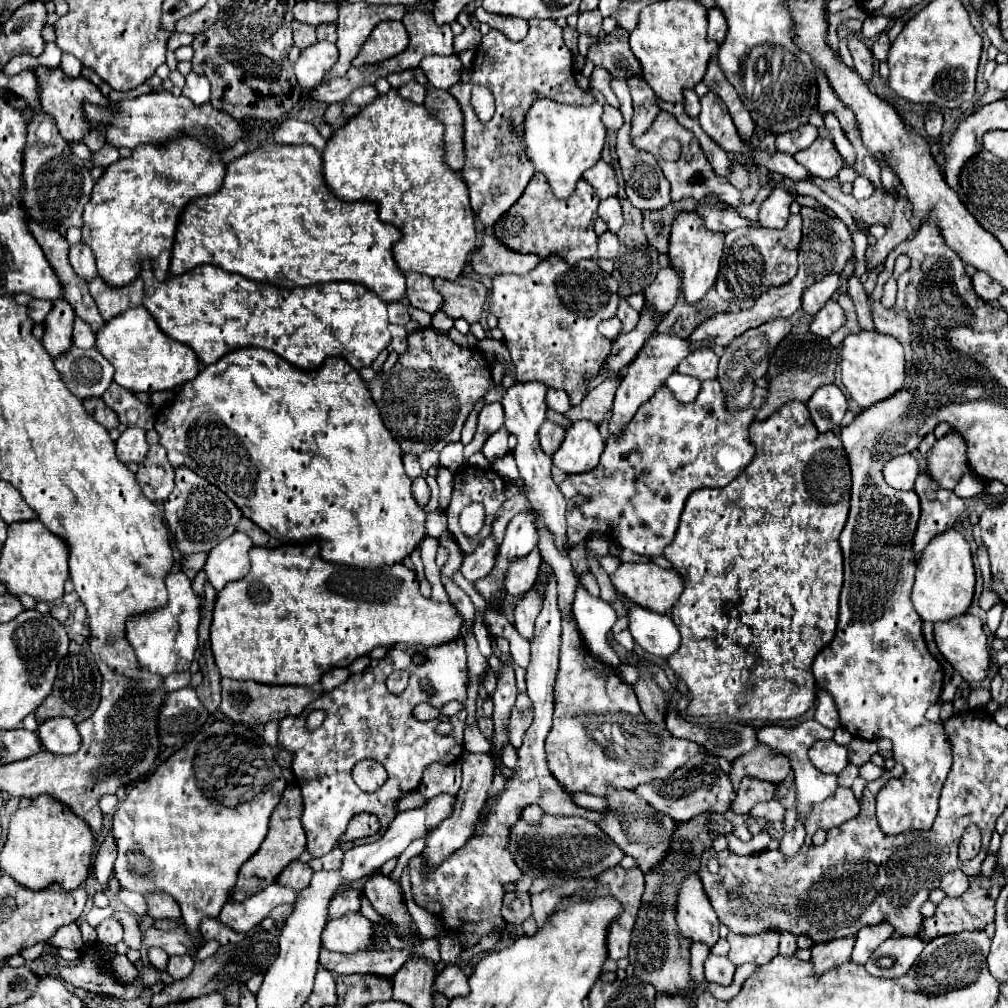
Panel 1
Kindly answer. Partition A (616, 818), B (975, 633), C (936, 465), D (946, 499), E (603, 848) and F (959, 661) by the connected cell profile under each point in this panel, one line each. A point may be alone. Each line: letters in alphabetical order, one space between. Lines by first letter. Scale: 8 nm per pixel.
A
B F
C
D
E

